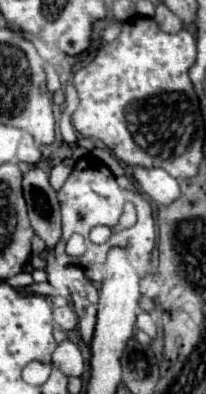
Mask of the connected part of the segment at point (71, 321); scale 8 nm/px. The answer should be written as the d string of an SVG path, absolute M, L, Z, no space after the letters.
M71 306L65 308L53 308L53 320L61 330L73 330L77 326L77 314Z

